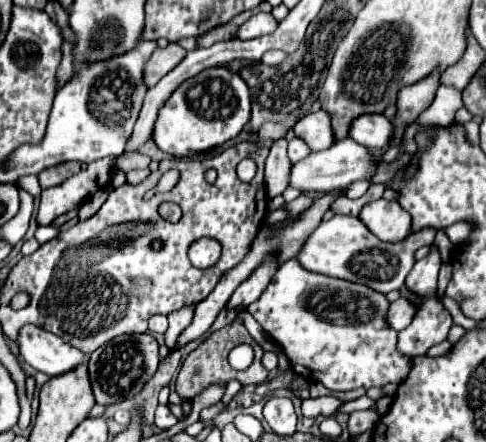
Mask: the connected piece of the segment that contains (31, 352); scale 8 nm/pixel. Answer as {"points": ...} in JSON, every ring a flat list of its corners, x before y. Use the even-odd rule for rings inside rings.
{"points":[[26,324,18,332,20,356,32,368,46,372,48,376,58,376,82,364,84,354,66,344,60,336,36,326]]}

